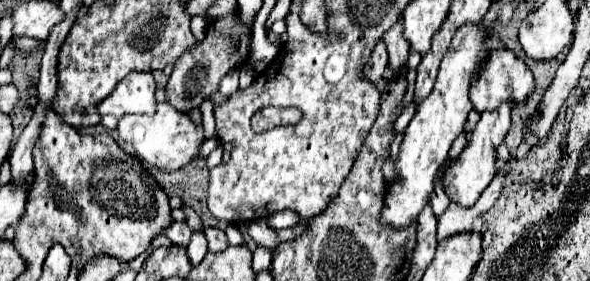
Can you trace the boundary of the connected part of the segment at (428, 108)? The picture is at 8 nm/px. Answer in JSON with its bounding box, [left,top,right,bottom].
[381,25,487,229]

